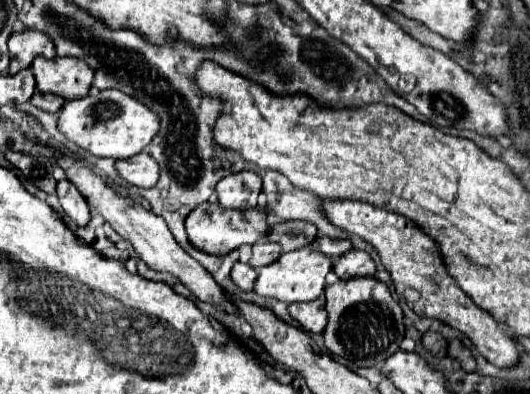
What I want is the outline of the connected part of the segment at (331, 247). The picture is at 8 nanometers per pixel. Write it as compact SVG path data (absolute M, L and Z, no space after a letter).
M318 238L312 242L312 248L314 250L322 250L324 254L332 256L332 258L338 258L342 254L346 254L350 248L352 248L352 242L350 240L332 240L332 238Z

